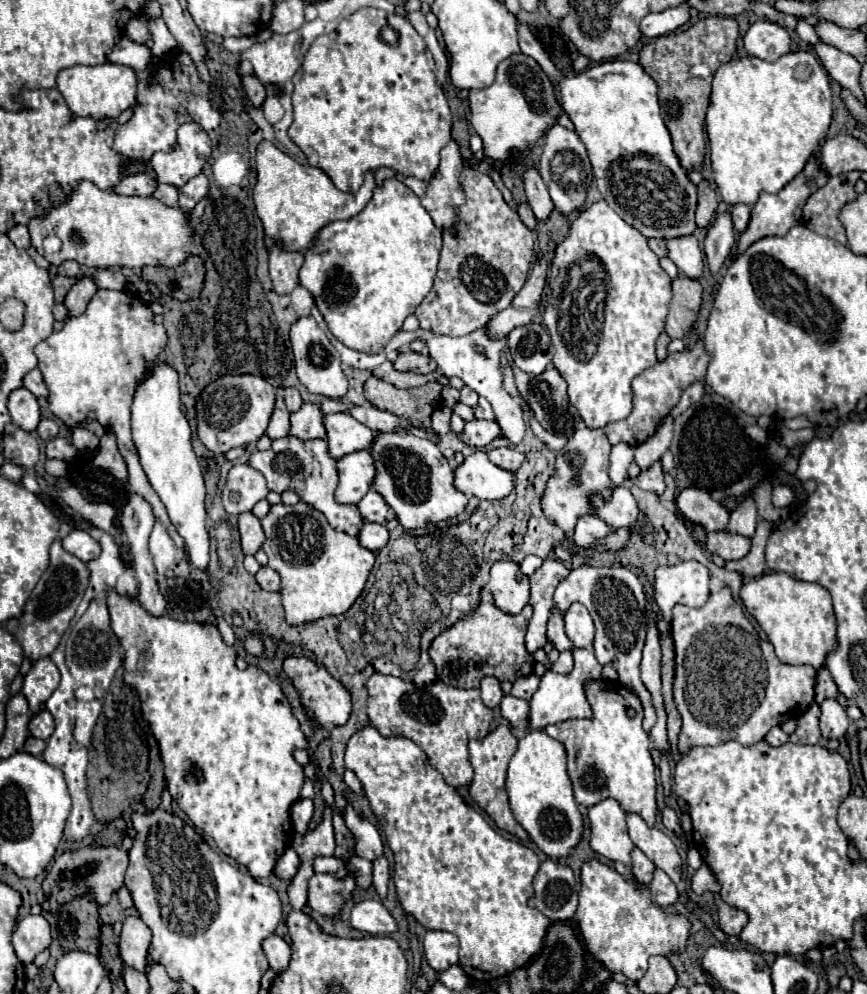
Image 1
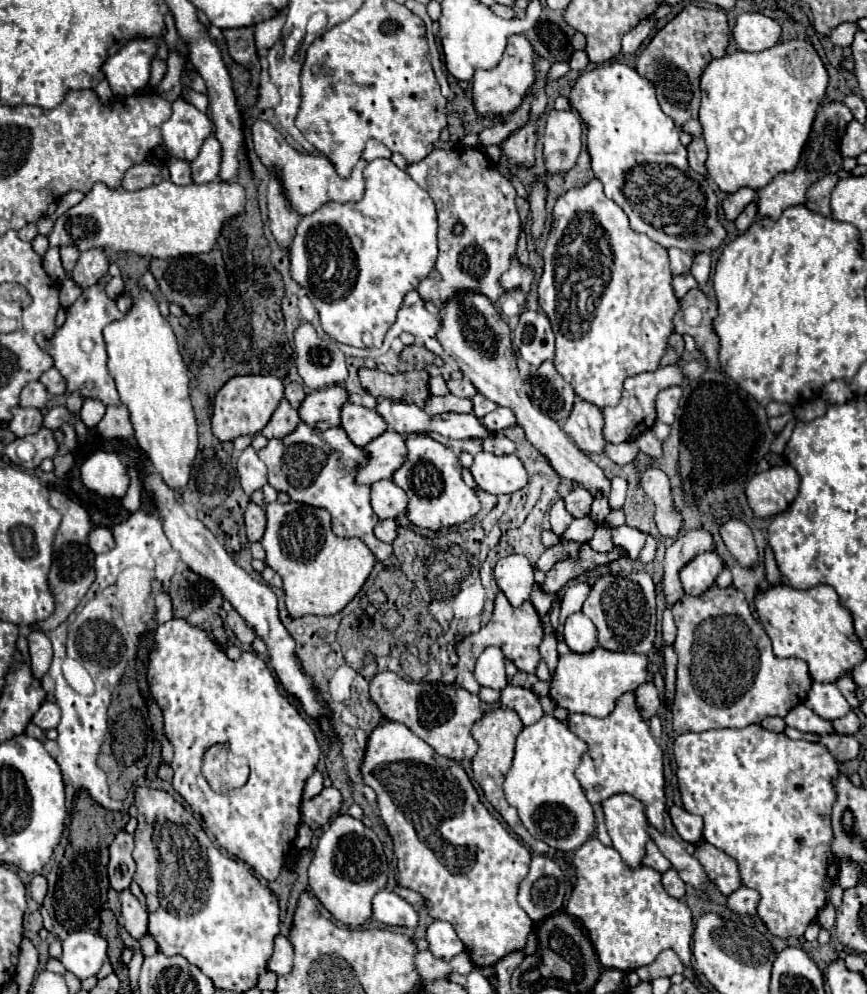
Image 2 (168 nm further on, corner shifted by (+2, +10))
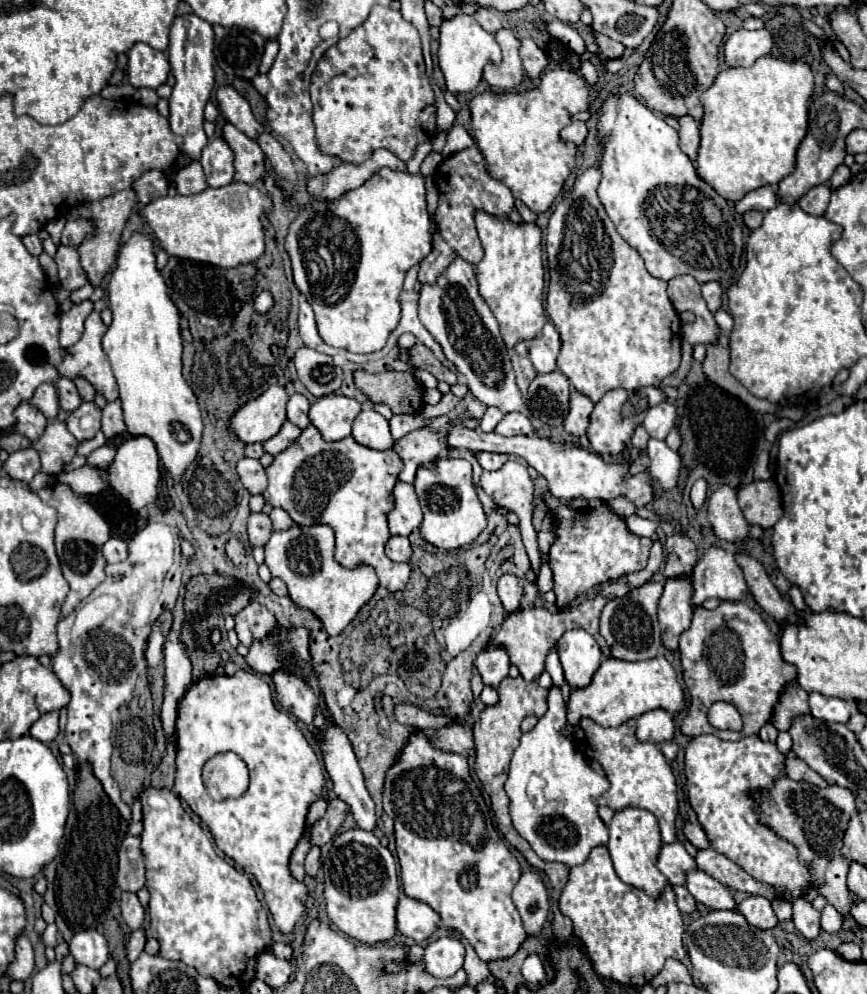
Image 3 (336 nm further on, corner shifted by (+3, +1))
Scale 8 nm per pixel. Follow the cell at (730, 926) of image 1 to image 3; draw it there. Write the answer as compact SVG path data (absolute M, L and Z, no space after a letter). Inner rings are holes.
M747 897L737 905L737 911L749 925L759 929L773 929L779 923L775 911L771 909L771 901L765 897Z

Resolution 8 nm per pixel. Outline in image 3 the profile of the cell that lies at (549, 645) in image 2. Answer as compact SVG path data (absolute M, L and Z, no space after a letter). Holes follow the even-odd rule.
M551 685L547 703L547 713L533 731L523 733L519 747L511 757L505 793L511 801L513 827L531 849L541 859L575 867L587 859L593 847L605 845L609 839L607 827L599 819L595 805L595 799L609 789L609 781L591 769L571 739L563 737L561 729L565 727L567 717L559 685Z

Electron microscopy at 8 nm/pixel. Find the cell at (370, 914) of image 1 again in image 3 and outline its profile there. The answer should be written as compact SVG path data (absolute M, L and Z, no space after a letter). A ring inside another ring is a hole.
M401 897L395 909L395 919L397 919L397 931L401 935L407 935L415 939L417 943L425 941L431 937L431 933L437 929L439 915L425 903L417 903L415 899Z

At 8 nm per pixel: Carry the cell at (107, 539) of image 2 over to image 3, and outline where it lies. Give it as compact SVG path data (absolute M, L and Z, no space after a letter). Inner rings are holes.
M111 537L105 545L103 545L103 557L107 563L119 563L127 557L127 545L125 541L117 539L117 537Z

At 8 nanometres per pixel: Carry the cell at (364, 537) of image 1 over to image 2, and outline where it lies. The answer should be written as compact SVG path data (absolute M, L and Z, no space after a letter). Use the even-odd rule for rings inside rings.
M382 520L382 522L376 526L374 534L376 534L378 540L392 544L392 542L396 540L396 536L398 536L398 524L396 524L396 520Z

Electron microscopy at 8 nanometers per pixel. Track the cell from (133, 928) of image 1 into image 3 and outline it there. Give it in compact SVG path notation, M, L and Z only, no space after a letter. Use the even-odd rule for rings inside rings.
M123 893L120 897L120 909L125 923L131 931L137 931L145 921L145 909L141 907L135 893Z

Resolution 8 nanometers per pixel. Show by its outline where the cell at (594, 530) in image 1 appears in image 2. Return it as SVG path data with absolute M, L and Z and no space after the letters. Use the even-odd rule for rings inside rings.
M576 486L568 492L568 496L564 498L566 500L566 510L574 516L574 518L582 518L582 516L588 516L590 514L590 506L592 506L592 494L590 490L582 488L582 486Z

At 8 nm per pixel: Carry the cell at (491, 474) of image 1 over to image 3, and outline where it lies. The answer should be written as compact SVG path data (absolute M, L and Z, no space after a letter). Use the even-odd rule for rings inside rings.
M509 459L501 469L497 471L483 471L481 475L481 487L483 491L497 503L497 505L503 505L503 507L509 507L513 509L517 515L519 515L519 525L521 525L521 535L523 535L523 543L525 543L525 549L527 549L527 555L531 559L531 565L533 565L533 571L539 573L539 559L541 559L541 551L539 551L539 545L537 545L537 533L531 525L531 513L533 513L533 483L531 483L531 477L527 473L527 467L523 463L519 463L517 459Z

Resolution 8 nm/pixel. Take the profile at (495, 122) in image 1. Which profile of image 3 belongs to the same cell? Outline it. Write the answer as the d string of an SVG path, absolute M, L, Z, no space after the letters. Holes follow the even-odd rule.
M507 29L497 31L495 39L501 45L503 61L499 65L491 65L491 63L485 65L483 79L493 89L515 89L521 85L521 81L525 77L521 57L519 57L521 41Z

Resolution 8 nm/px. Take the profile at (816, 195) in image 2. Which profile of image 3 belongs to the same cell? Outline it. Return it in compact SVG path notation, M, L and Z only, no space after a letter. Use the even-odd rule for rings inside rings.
M817 185L799 199L799 207L809 215L825 215L829 205L829 195L831 189L827 185Z

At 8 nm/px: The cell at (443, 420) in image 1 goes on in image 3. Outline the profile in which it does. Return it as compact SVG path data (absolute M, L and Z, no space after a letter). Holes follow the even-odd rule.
M507 413L503 417L503 421L497 423L495 433L505 435L505 437L513 437L513 435L535 435L535 429L531 425L531 421L521 415L521 413Z

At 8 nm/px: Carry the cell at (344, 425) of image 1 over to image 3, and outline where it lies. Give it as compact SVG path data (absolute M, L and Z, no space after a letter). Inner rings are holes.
M361 411L353 421L351 435L359 445L375 451L385 451L395 443L387 419L377 411Z

